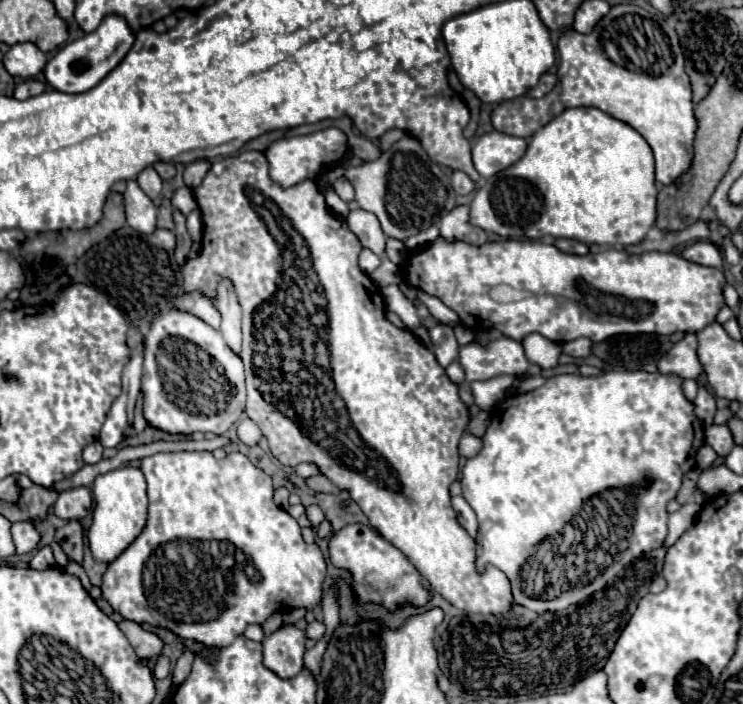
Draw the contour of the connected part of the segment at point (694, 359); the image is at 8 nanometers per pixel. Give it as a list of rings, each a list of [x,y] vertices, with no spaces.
[[[675,343],[673,349],[661,357],[659,371],[675,373],[683,379],[697,379],[701,375],[701,363],[695,351],[687,351],[687,347],[679,347],[679,343]]]

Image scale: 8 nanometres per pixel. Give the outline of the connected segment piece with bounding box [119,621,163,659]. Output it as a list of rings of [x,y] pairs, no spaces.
[[[123,621],[123,623],[119,623],[119,629],[125,633],[125,637],[129,639],[131,647],[135,649],[135,653],[137,653],[141,659],[151,659],[151,657],[161,655],[163,641],[161,641],[155,633],[145,631],[139,623]]]

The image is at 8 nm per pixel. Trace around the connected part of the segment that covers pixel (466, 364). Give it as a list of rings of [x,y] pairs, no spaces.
[[[499,337],[487,345],[469,343],[459,347],[459,363],[465,371],[465,381],[491,379],[503,373],[523,375],[529,369],[529,359],[519,341],[511,337]]]

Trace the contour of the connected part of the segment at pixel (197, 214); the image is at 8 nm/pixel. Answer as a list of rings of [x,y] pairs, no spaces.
[[[193,209],[187,215],[187,229],[189,229],[193,241],[201,241],[201,237],[203,237],[203,221],[201,221],[201,211],[199,209]]]

